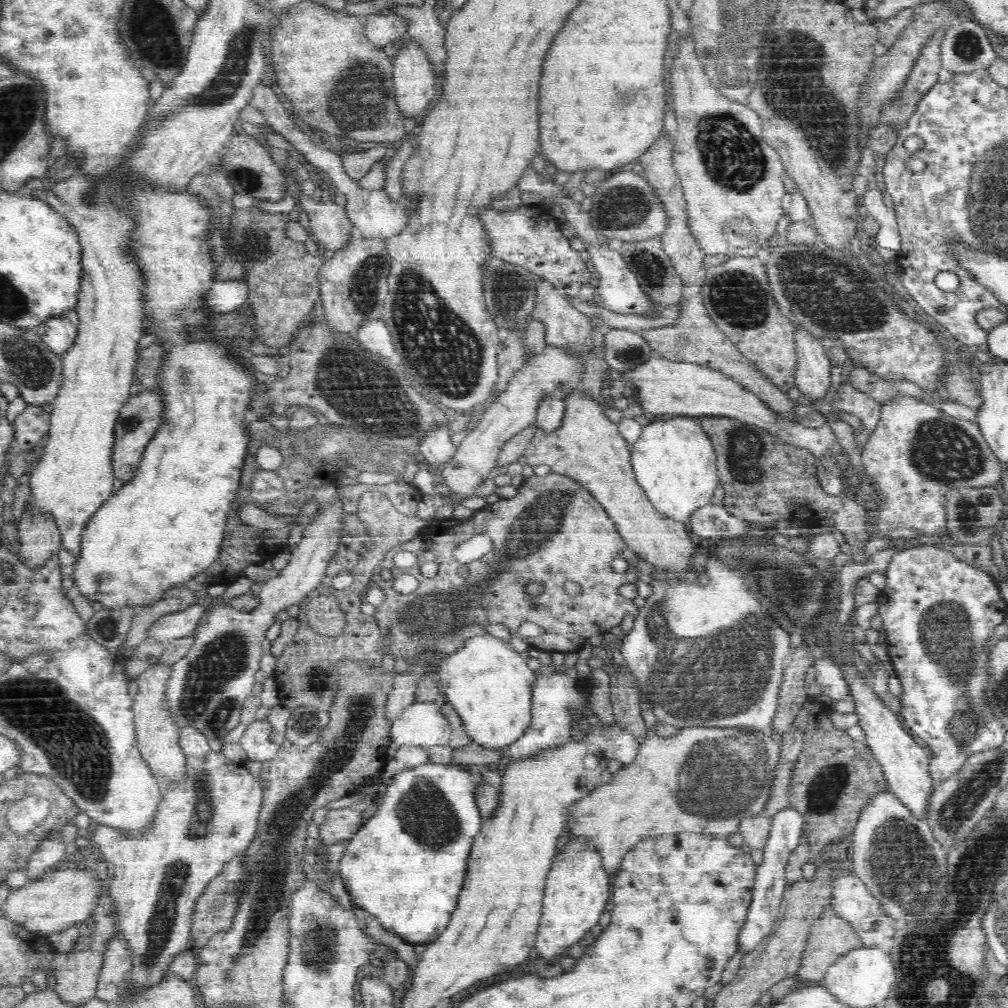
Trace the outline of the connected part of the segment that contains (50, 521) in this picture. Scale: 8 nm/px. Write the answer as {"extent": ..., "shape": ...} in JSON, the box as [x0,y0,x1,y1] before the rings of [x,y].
{"extent":[17,503,61,568],"shape":[[[29,503],[17,524],[17,559],[31,568],[44,566],[52,556],[58,555],[61,530],[51,514],[29,514]]]}

